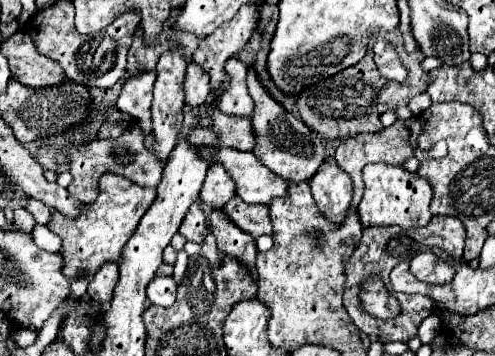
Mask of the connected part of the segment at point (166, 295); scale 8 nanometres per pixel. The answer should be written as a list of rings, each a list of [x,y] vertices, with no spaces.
[[[155,277],[147,285],[147,299],[157,307],[173,305],[175,293],[177,293],[177,285],[175,285],[173,277]]]

